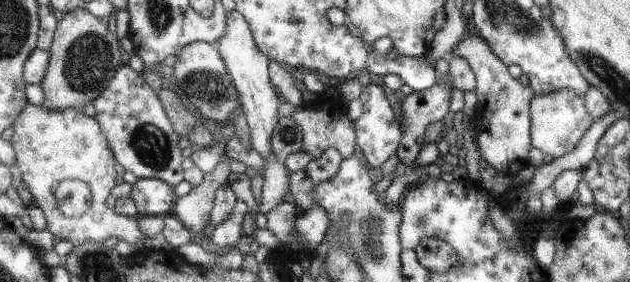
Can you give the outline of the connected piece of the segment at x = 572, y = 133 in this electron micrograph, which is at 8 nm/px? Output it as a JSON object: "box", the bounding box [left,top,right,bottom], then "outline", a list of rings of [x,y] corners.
{"box":[530,89,593,159],"outline":[[[557,89],[545,95],[534,95],[530,105],[530,136],[532,147],[540,149],[544,154],[557,159],[565,153],[575,150],[586,131],[591,127],[593,119],[586,107],[586,101],[579,93],[571,89]]]}

